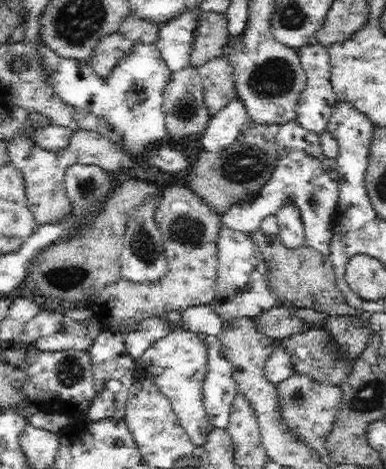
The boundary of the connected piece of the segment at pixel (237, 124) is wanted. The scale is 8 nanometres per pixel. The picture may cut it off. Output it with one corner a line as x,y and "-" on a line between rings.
236,94
228,101
228,104
212,115
208,128
202,136
206,150
218,151
228,148
237,136
240,136
242,127
251,121
248,114
246,101

